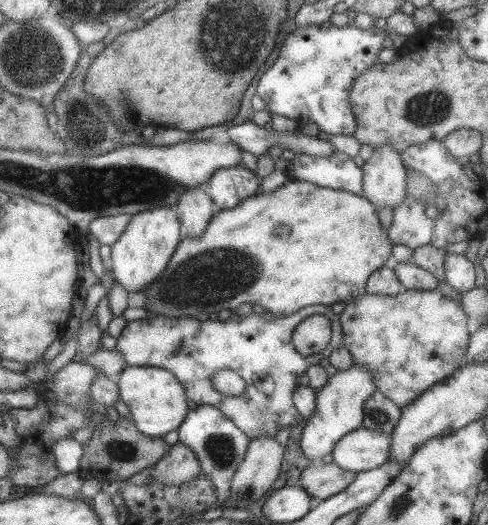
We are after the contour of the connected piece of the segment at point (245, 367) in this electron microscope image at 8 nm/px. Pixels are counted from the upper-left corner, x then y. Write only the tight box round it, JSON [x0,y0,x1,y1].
[115,304,342,439]

